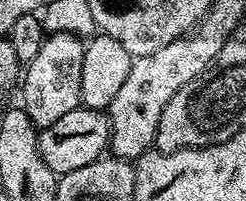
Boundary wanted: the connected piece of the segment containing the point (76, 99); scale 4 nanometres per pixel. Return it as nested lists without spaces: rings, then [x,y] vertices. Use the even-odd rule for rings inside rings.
[[[51,34],[46,37],[40,52],[31,62],[25,63],[24,73],[20,79],[22,90],[21,109],[34,121],[35,127],[51,126],[60,120],[60,116],[68,116],[68,112],[79,109],[80,96],[80,64],[84,64],[86,51],[83,39],[77,34]]]

